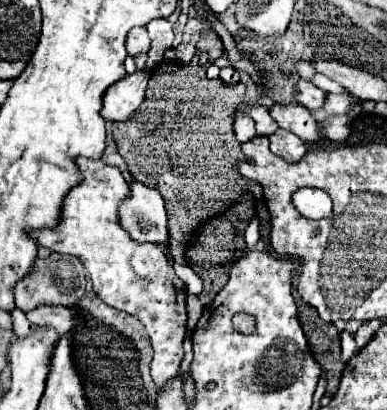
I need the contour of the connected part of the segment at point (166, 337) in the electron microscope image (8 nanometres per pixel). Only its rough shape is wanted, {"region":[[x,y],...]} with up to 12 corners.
{"region":[[78,156],[60,222],[28,234],[80,258],[144,324],[160,390],[184,358],[186,286],[120,230],[120,170]]}

